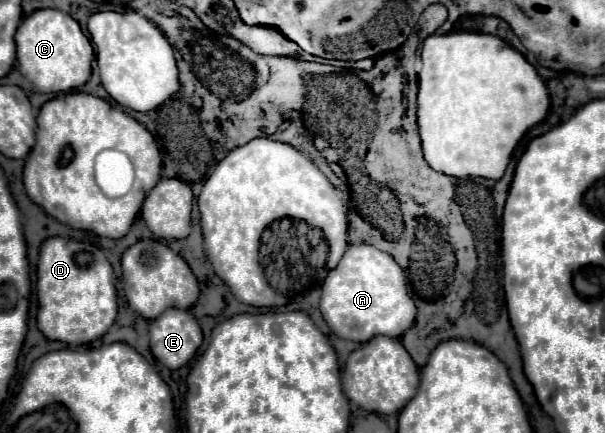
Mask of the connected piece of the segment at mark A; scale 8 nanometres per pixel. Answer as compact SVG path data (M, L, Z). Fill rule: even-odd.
M349 245L339 265L327 273L321 293L321 315L331 331L349 341L365 343L375 335L401 337L415 321L417 307L409 295L403 269L373 245Z

